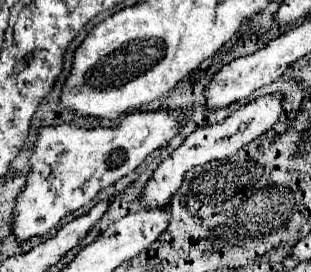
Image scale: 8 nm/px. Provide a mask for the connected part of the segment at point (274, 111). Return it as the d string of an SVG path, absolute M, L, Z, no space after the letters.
M274 93L274 95L264 95L264 97L258 97L254 101L248 101L246 105L242 105L240 109L236 109L230 117L226 117L224 121L216 123L216 125L208 125L208 127L200 127L196 129L194 133L190 133L186 137L186 141L172 153L172 157L164 159L158 169L154 171L152 179L148 181L148 185L144 187L142 191L142 197L140 201L144 201L146 205L152 205L152 207L164 207L170 203L172 195L178 191L178 187L182 185L182 179L186 175L186 171L190 171L192 167L196 165L204 165L208 161L214 161L214 159L224 159L224 157L230 157L234 155L236 151L240 151L244 145L252 143L254 139L258 139L260 135L264 135L280 117L282 113L282 101L284 97L280 93Z

